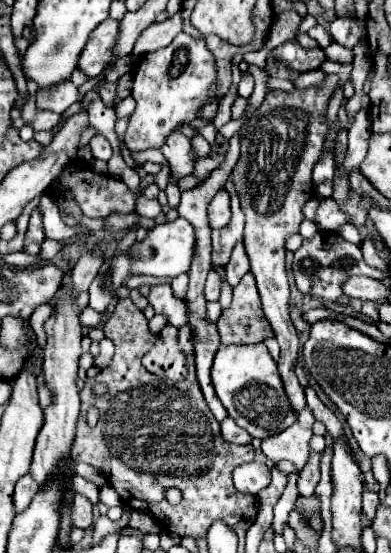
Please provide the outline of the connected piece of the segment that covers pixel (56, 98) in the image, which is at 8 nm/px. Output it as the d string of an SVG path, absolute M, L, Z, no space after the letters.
M64 81L50 89L38 89L38 93L36 93L38 109L50 109L50 111L62 113L76 101L82 101L82 95L70 81Z

